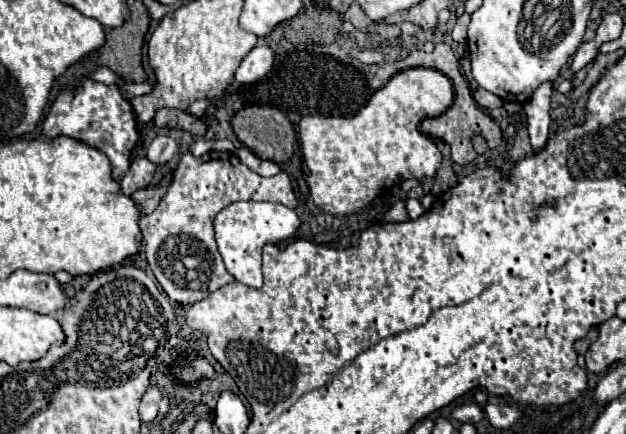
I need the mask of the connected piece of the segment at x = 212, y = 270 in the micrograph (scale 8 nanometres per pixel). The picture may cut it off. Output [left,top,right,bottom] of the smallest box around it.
[139,151,297,305]

